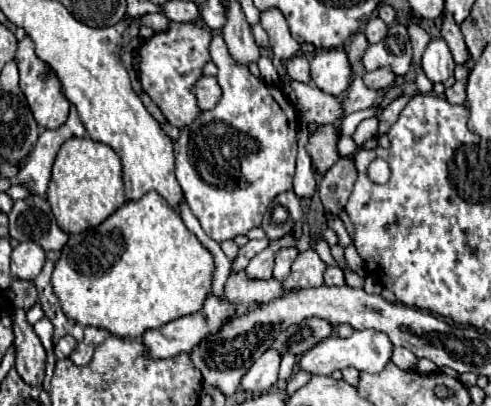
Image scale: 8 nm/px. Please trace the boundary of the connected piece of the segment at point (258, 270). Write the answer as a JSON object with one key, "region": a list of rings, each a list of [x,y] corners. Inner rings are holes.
{"region":[[[286,235],[286,237],[278,239],[278,241],[270,241],[270,245],[268,245],[264,251],[260,251],[260,253],[248,263],[248,267],[246,267],[246,277],[250,277],[250,279],[260,279],[260,281],[272,279],[274,251],[280,249],[280,245],[296,245],[296,241],[294,241],[290,235]]]}

